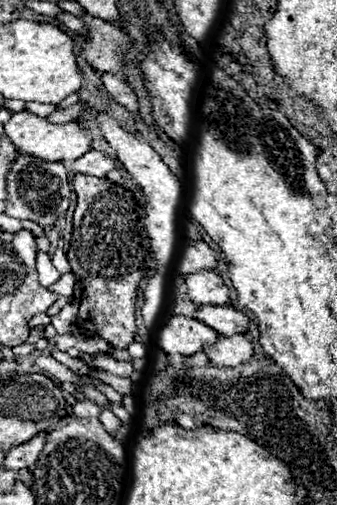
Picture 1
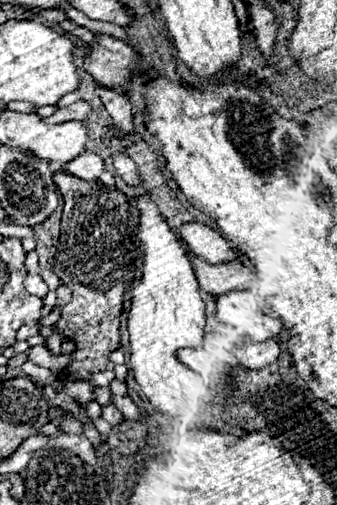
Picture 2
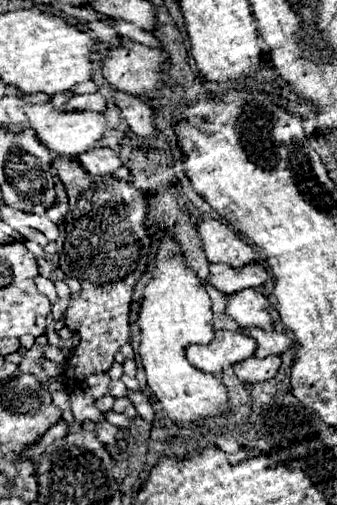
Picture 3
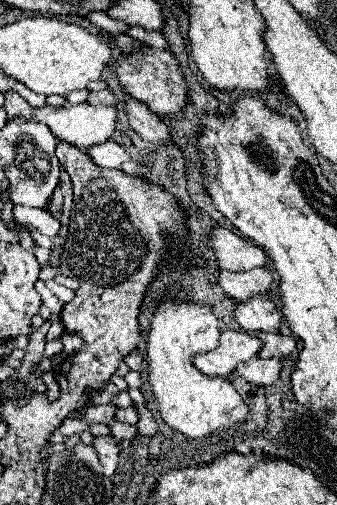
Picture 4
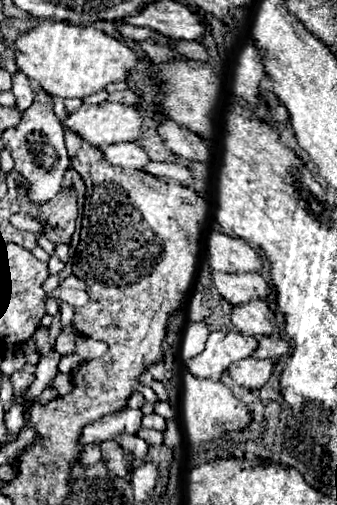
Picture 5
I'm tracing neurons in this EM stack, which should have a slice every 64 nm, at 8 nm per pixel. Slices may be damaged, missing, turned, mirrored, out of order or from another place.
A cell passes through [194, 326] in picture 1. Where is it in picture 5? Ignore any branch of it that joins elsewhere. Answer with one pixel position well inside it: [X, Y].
[225, 348]

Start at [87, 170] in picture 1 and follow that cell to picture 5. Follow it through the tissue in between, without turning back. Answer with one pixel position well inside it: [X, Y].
[129, 156]

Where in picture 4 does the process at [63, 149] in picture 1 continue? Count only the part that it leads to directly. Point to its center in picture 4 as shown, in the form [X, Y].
[84, 125]

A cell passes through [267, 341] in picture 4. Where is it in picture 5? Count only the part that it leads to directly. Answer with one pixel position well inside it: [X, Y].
[272, 349]

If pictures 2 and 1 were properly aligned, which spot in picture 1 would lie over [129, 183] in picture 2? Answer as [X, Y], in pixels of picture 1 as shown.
[149, 179]

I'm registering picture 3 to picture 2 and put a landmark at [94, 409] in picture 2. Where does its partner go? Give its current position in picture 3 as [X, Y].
[100, 397]

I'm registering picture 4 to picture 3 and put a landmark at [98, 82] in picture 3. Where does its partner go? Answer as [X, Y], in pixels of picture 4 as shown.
[98, 81]

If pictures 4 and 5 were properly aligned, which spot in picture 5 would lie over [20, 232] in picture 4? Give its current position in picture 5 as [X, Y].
[28, 234]

